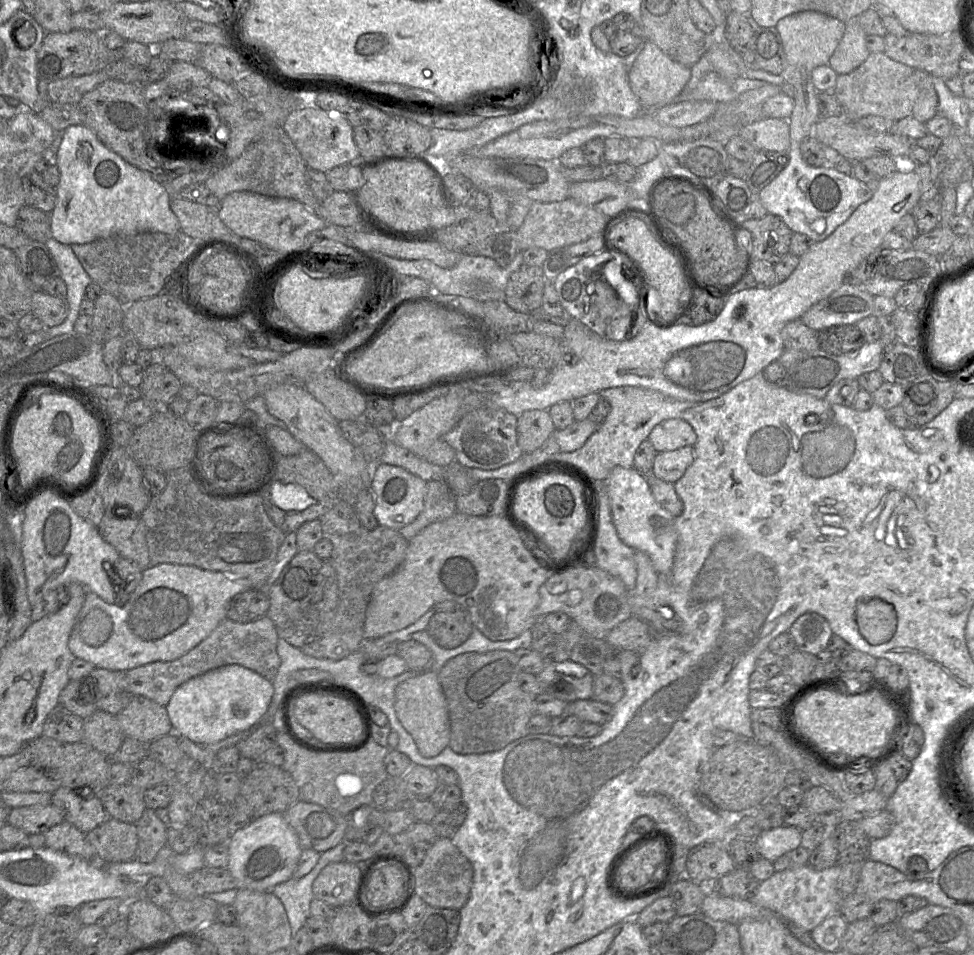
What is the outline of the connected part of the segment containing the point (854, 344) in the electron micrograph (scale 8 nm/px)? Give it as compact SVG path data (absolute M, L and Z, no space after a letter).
M856 324L833 325L816 331L819 349L832 355L858 351L866 340Z

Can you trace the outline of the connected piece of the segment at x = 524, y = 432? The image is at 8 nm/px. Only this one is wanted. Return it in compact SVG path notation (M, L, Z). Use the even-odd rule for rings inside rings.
M530 410L517 417L517 441L523 453L540 448L555 431L548 410Z

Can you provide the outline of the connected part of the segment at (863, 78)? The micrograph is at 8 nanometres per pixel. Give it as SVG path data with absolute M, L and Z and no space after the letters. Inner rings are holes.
M871 52L856 69L847 74L838 74L834 95L841 104L845 117L852 121L869 115L892 121L911 116L926 123L938 114L938 97L933 76L897 62L884 52Z

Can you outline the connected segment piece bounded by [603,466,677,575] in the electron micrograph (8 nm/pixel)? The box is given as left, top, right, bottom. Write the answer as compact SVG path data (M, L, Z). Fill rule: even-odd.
M616 466L603 482L610 500L612 521L620 539L629 547L645 552L659 575L668 575L677 544L676 517L657 503L646 476L634 467Z

